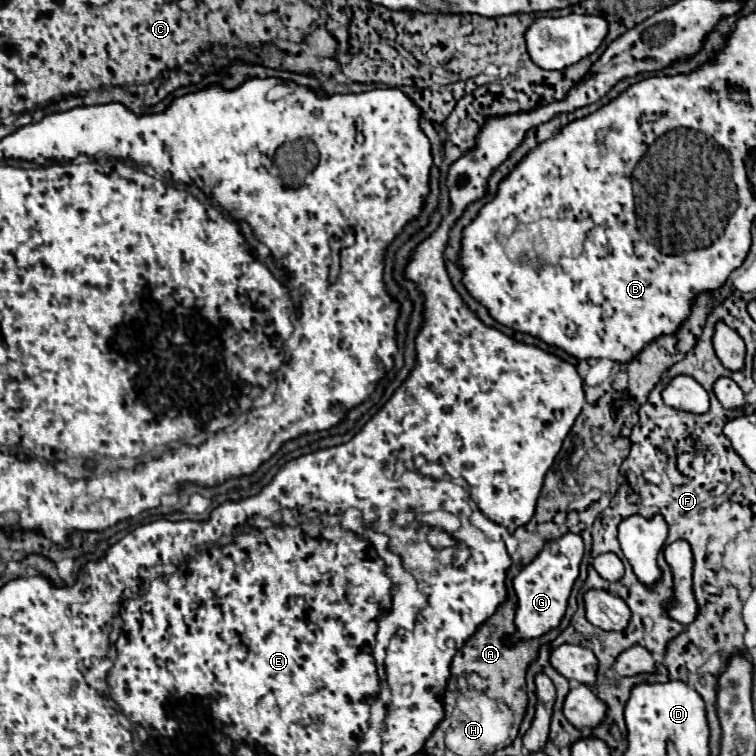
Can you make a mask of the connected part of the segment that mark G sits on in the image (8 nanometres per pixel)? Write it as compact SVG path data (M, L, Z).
M566 533L554 541L548 541L544 549L534 557L530 565L526 565L512 581L518 607L516 607L516 637L540 637L552 627L556 627L566 611L566 603L570 597L570 589L578 577L578 567L584 555L582 537L576 533Z

